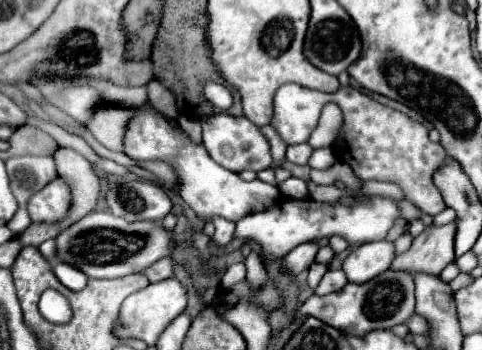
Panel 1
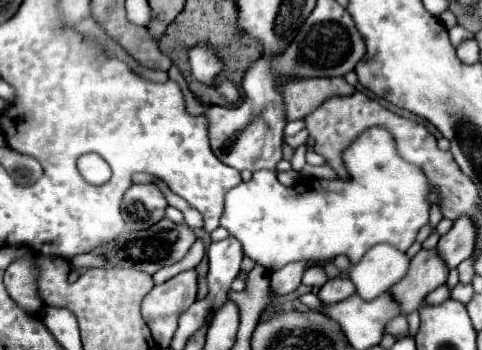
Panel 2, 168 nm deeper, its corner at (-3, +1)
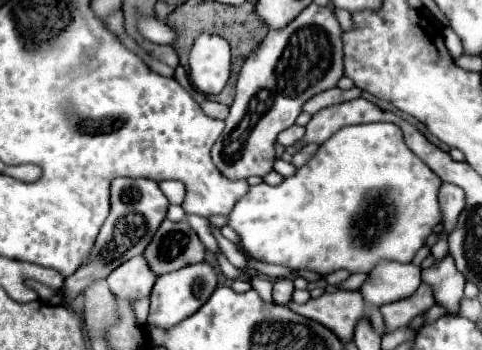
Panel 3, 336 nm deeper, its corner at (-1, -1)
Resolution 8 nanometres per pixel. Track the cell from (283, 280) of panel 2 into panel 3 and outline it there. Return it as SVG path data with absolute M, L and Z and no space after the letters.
M277 279L273 285L273 301L277 305L285 305L291 301L293 295L293 281L291 279Z

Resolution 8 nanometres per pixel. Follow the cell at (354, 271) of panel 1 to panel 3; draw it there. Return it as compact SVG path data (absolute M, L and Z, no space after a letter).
M381 261L371 273L361 295L369 307L381 307L397 299L411 297L421 285L421 269L413 263Z

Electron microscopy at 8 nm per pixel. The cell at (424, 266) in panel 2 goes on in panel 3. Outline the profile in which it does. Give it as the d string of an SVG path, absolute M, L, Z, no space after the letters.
M421 283L419 291L407 299L389 303L381 307L383 319L385 319L385 333L393 333L395 329L407 327L417 315L425 313L431 305L435 303L431 287L427 287L427 283Z

